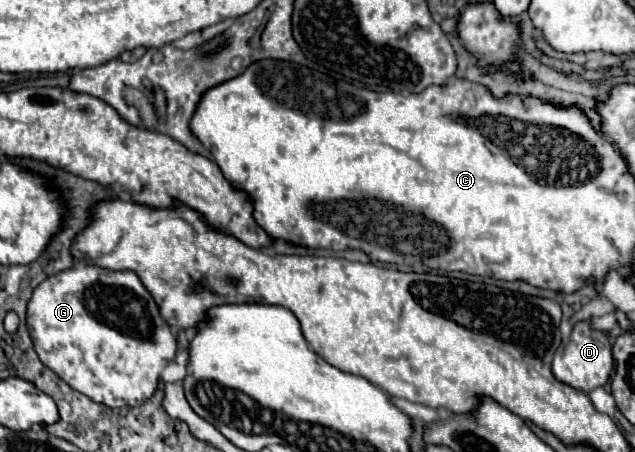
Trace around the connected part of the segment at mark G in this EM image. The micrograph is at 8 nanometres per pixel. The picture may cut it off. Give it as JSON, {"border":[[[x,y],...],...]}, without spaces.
{"border":[[[81,264],[49,276],[33,290],[27,306],[27,326],[31,328],[39,360],[71,388],[109,408],[121,408],[123,404],[141,406],[149,400],[157,390],[163,368],[173,362],[177,352],[177,338],[163,316],[159,316],[159,306],[135,272],[113,272]]]}

